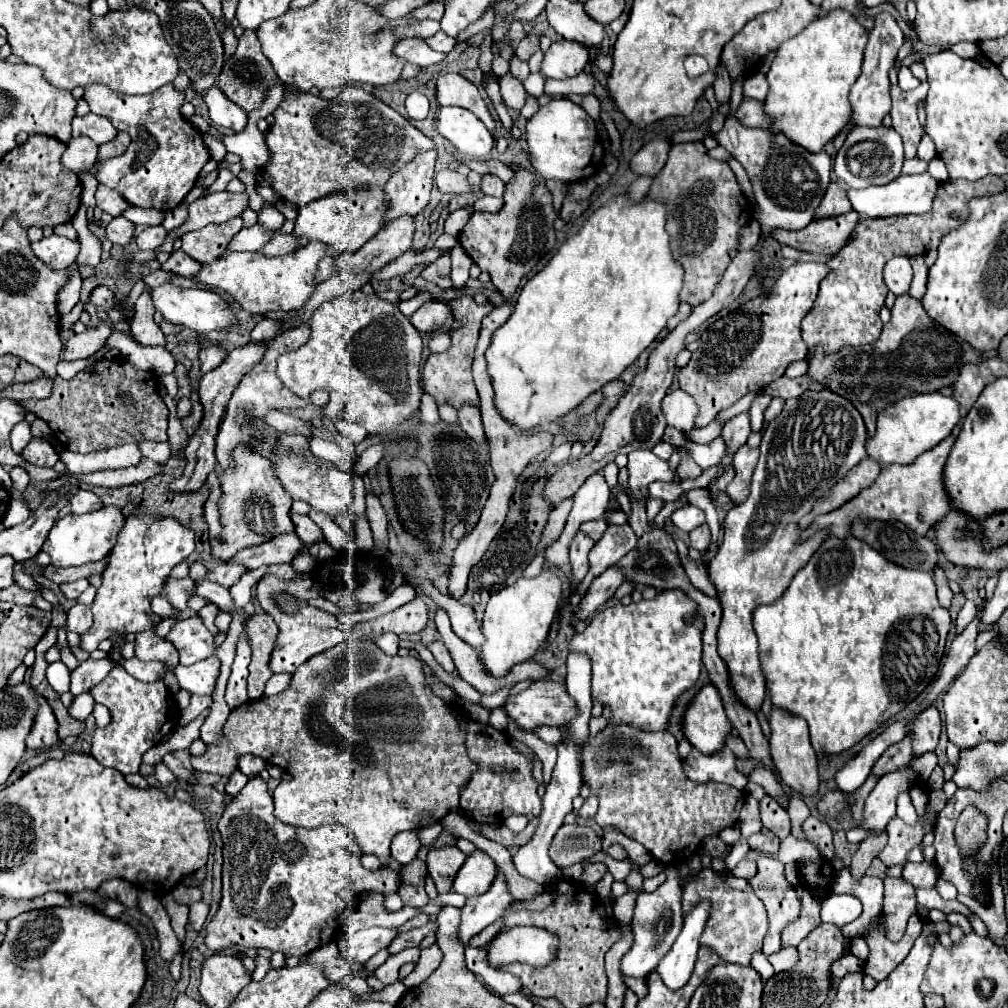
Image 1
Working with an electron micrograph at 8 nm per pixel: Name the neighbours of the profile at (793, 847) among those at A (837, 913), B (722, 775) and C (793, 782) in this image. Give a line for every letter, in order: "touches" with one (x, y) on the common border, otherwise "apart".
A: apart
B: apart
C: apart

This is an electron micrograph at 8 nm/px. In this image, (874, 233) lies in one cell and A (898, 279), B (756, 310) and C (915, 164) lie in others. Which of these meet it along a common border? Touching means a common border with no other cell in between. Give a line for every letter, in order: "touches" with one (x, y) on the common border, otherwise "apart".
A: touches (884, 267)
B: touches (810, 309)
C: apart

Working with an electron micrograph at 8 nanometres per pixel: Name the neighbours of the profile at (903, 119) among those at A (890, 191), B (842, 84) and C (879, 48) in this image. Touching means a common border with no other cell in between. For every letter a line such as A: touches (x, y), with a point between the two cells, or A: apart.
A: apart
B: apart
C: touches (891, 99)

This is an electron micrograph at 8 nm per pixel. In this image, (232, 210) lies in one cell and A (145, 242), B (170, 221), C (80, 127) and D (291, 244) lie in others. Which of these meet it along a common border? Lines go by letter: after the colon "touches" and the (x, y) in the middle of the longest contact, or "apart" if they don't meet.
A: touches (162, 242)
B: touches (182, 223)
C: apart
D: apart

